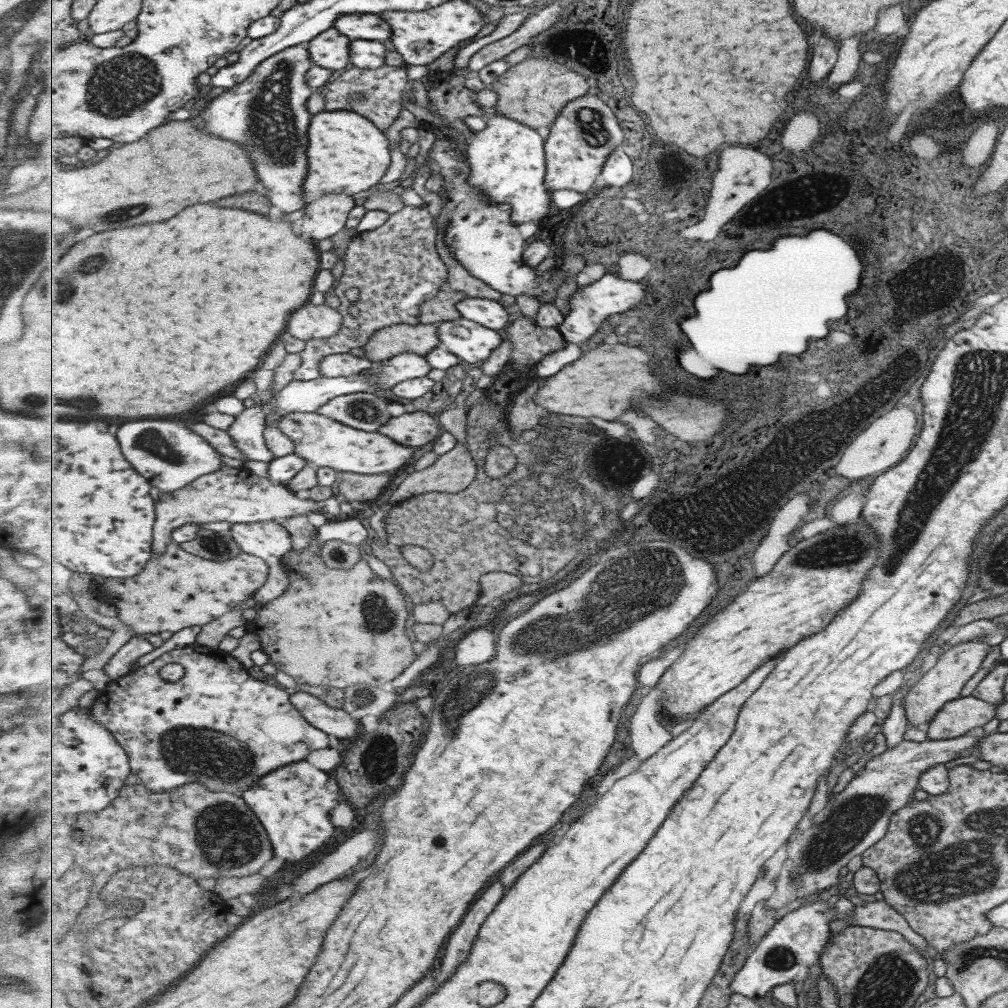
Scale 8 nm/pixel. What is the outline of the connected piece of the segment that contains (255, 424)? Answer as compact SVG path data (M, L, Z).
M251 394L250 398L254 401L253 408L246 408L241 414L237 414L237 420L231 424L228 432L246 458L270 463L276 456L265 444L265 412L262 411L257 394Z

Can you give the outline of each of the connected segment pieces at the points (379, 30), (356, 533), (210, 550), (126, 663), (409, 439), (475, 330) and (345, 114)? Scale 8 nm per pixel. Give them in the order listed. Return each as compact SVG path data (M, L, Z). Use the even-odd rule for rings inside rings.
M344 14L334 27L351 39L392 40L391 25L378 14Z
M354 515L341 518L328 518L322 525L317 528L317 540L319 540L319 547L323 545L324 542L328 540L342 540L343 542L348 542L349 544L355 544L362 546L363 542L369 538L368 526L363 526L363 521L359 520Z
M201 529L193 540L181 545L191 554L217 562L231 560L243 552L230 531L213 532L213 530Z
M128 636L126 644L109 660L103 670L110 678L123 677L131 670L135 662L155 650L155 644L147 638Z
M415 411L391 417L379 432L389 435L389 438L399 443L404 443L405 446L420 447L425 446L427 442L433 443L441 436L444 429L433 415Z
M465 317L438 323L440 342L469 364L487 360L501 346L505 335Z
M323 110L312 116L309 127L309 171L305 179L305 202L327 193L359 194L381 182L391 166L391 142L384 130L365 115L350 110Z

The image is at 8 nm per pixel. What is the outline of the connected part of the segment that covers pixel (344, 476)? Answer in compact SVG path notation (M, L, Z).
M338 472L339 484L338 490L345 495L357 501L373 502L389 484L389 473L384 474L356 474L349 472Z

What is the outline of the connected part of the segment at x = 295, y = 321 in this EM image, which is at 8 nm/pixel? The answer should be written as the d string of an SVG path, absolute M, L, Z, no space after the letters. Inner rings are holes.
M308 303L298 309L289 321L287 333L292 338L309 341L316 338L331 338L343 326L343 315L338 309L322 304L313 306Z

